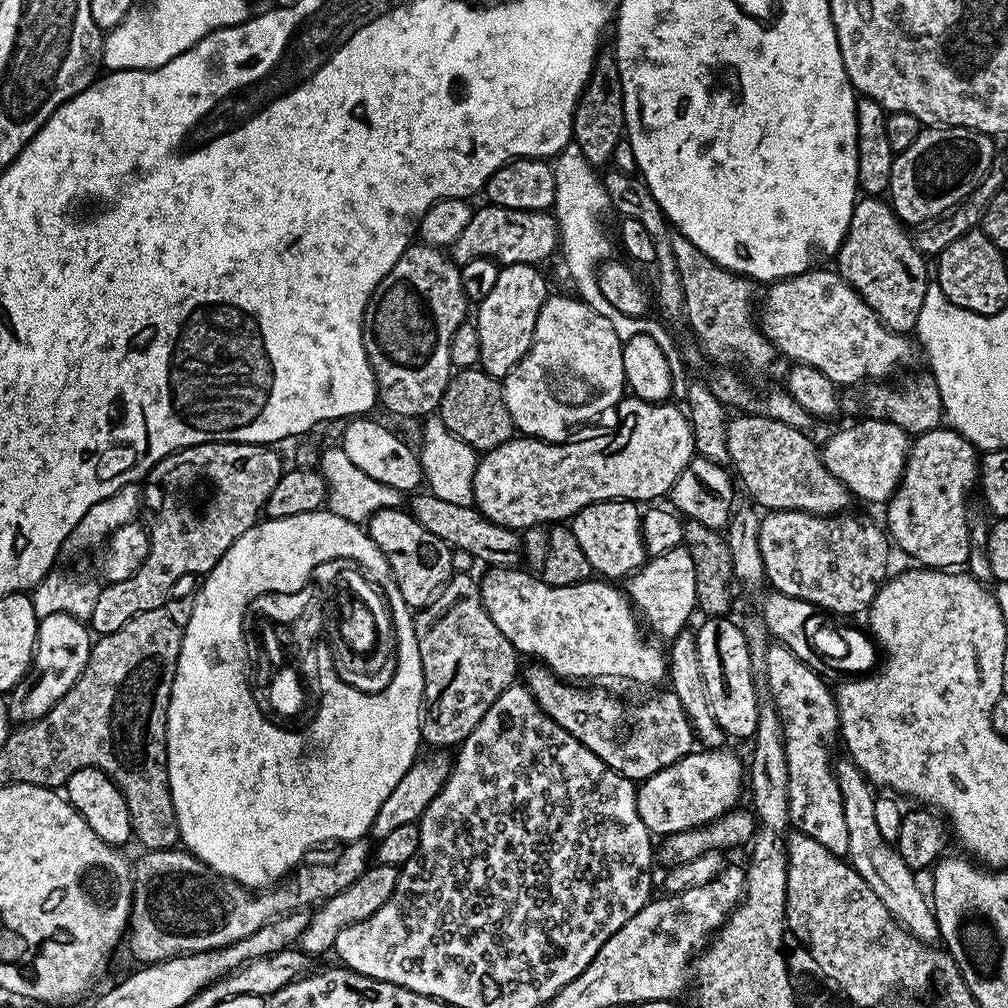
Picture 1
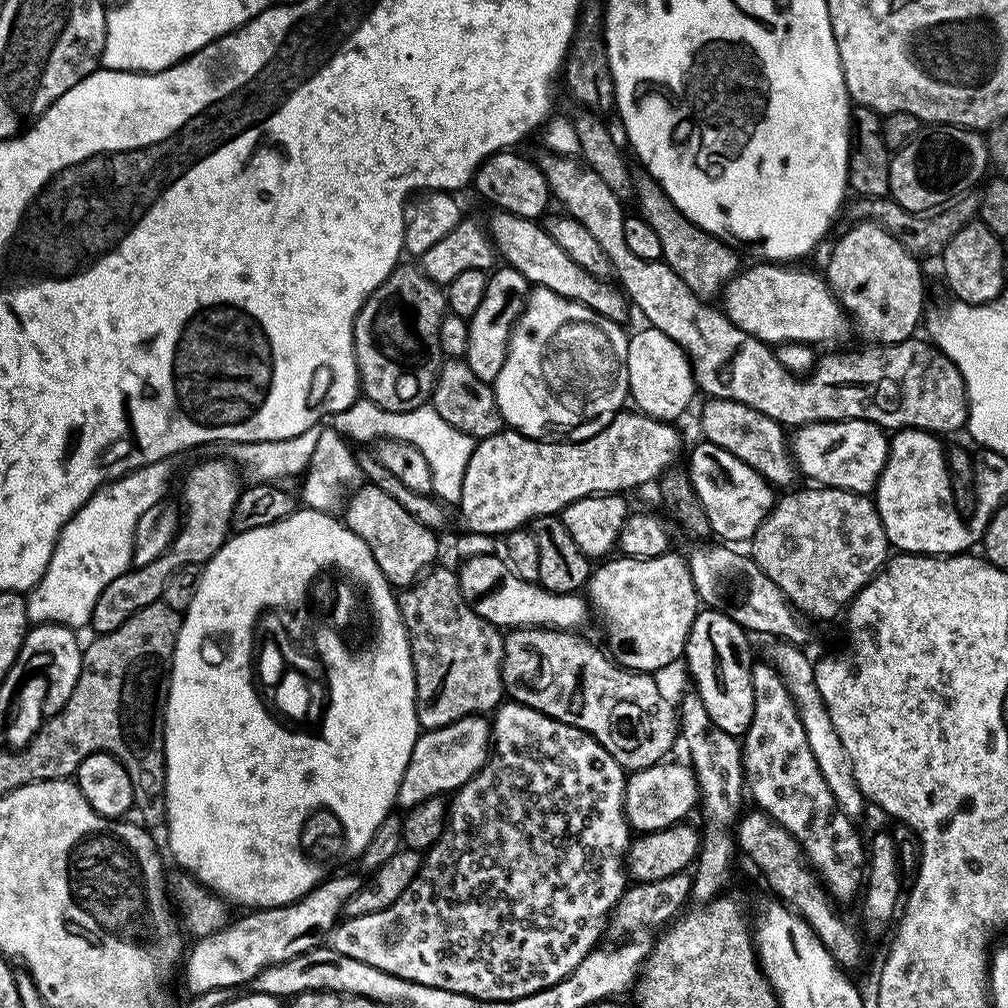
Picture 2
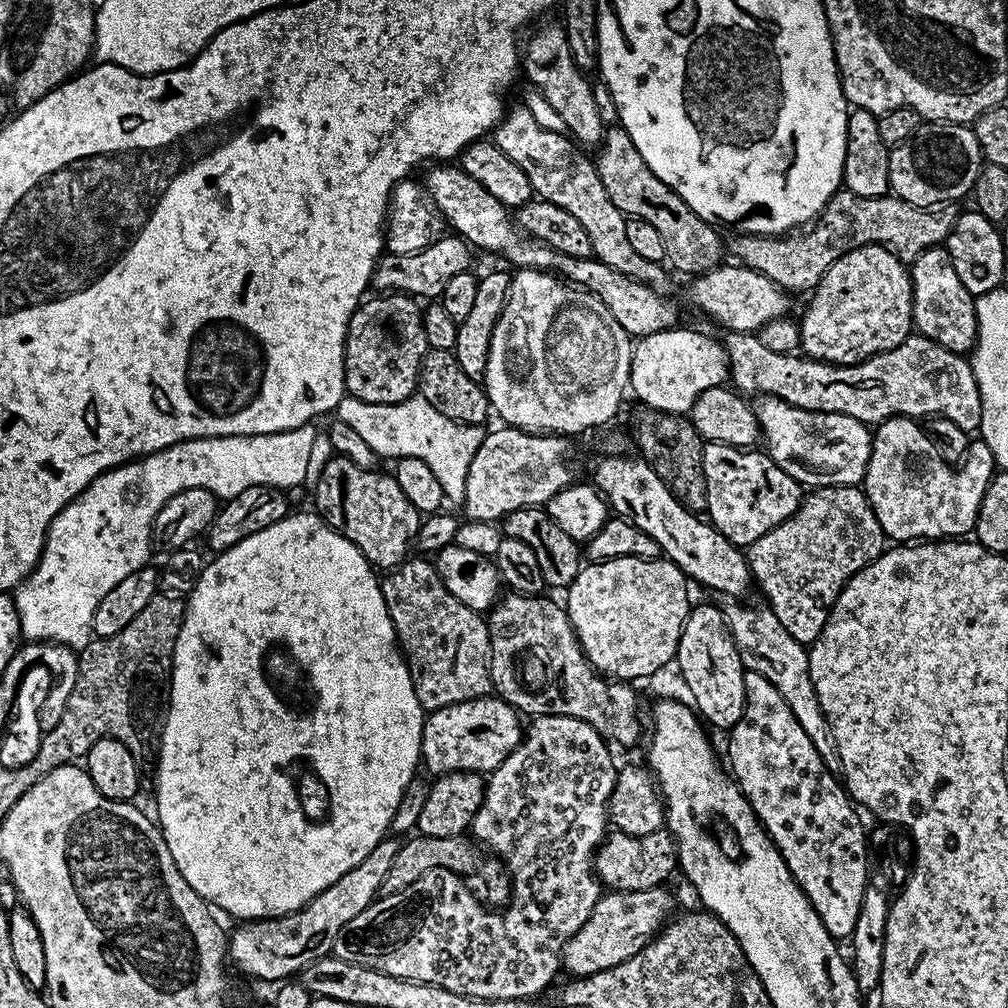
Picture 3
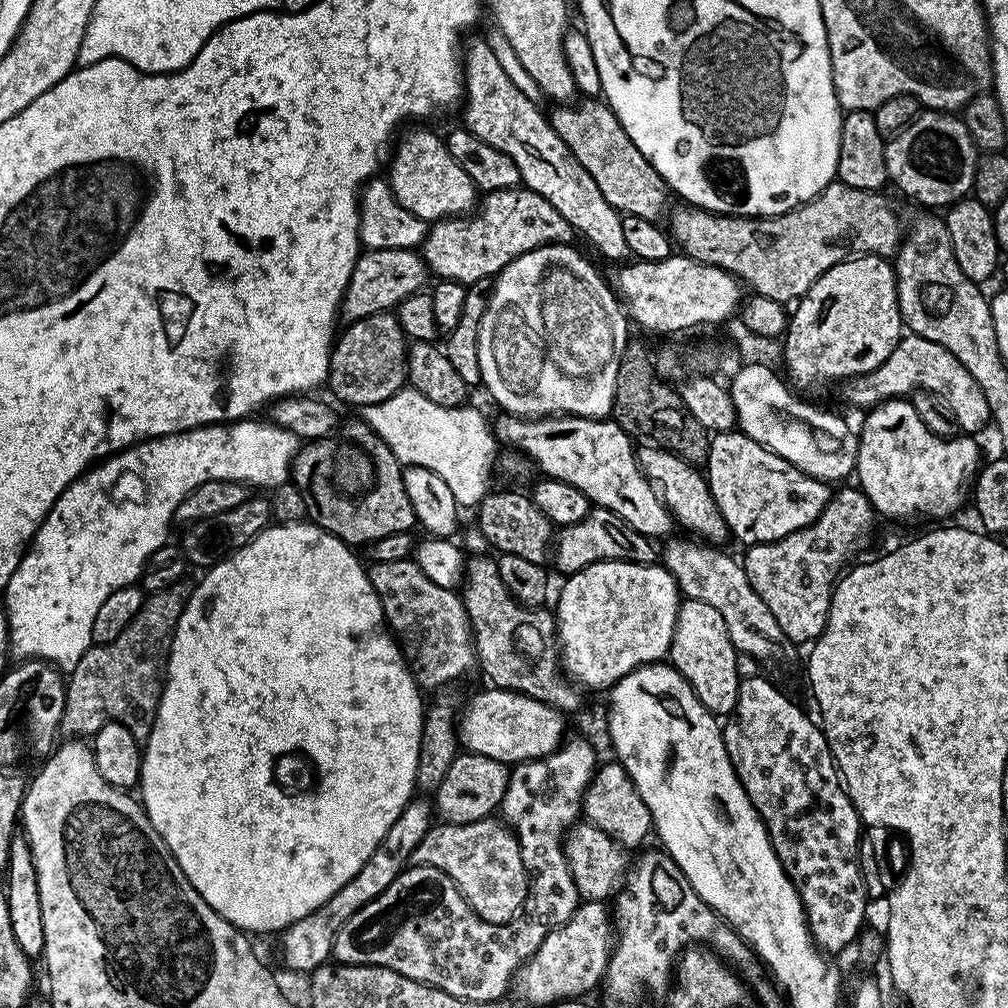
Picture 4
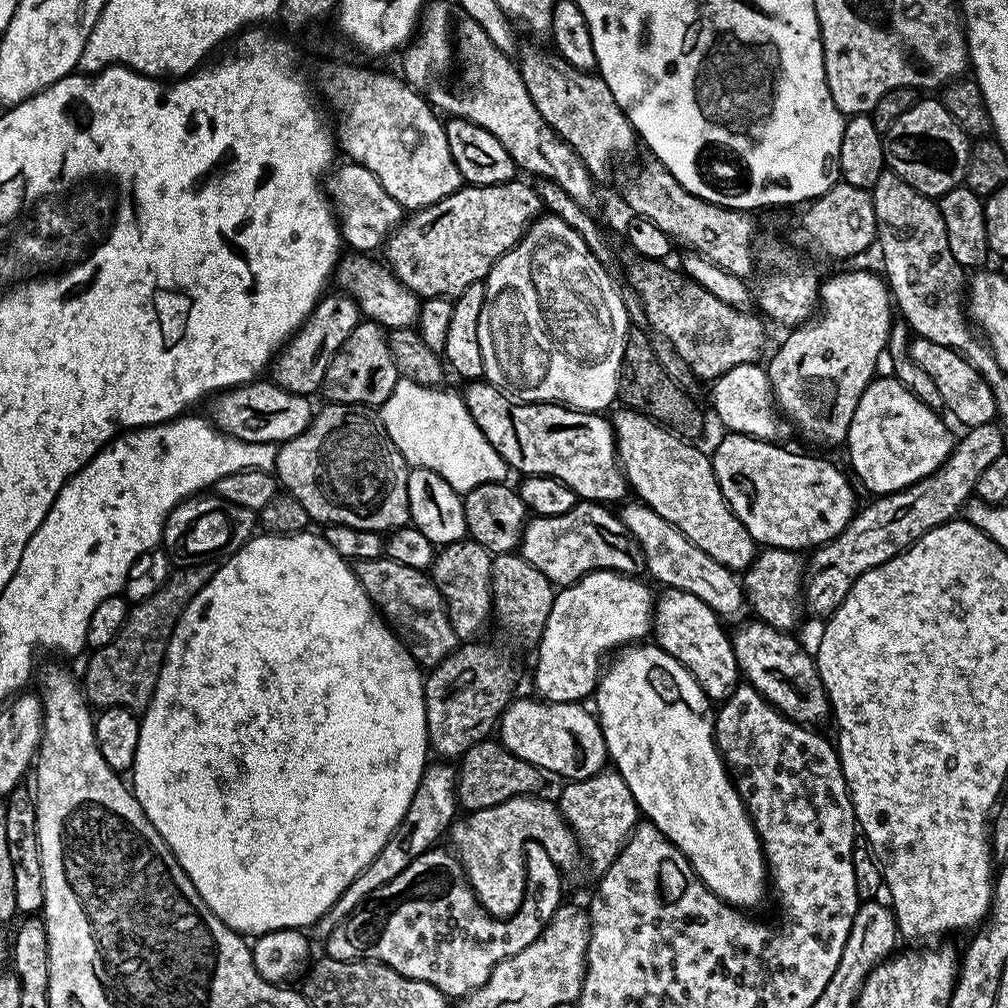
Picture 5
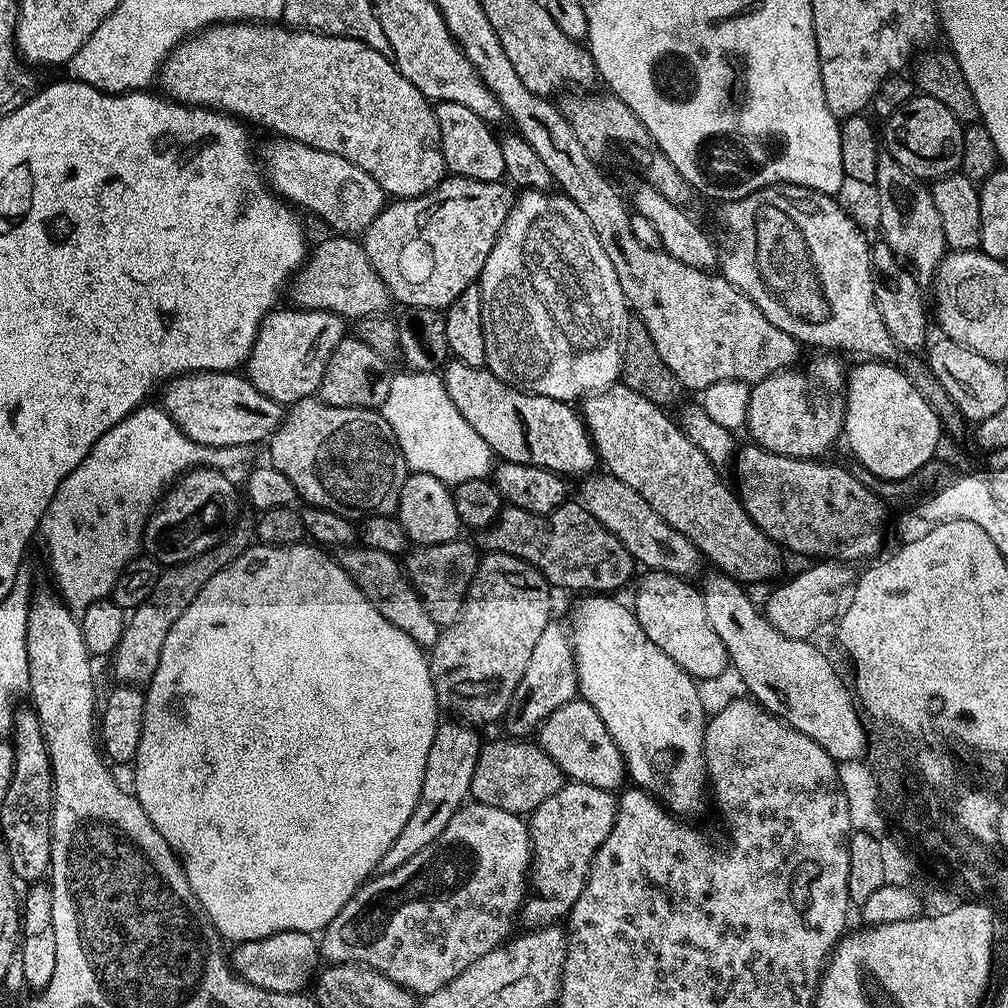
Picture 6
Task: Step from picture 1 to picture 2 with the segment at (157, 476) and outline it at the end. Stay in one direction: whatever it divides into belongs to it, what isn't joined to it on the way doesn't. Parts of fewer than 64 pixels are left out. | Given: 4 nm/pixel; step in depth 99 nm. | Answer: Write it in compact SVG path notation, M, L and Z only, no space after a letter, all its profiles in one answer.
M231 459L204 460L196 464L184 476L184 500L182 499L182 519L180 528L172 545L164 551L150 566L145 568L133 567L122 573L104 590L94 606L90 628L93 633L118 630L126 618L130 618L138 610L157 603L163 597L164 587L170 578L182 566L191 564L203 565L218 549L224 545L232 528L234 506L240 498L242 484L237 465Z

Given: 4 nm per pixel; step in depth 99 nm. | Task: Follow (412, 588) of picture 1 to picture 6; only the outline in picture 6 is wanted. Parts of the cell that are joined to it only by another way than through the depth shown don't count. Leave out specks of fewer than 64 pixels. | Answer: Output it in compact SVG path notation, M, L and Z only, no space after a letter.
M315 395L299 400L287 409L280 428L267 441L271 467L282 470L294 482L296 495L305 505L334 510L353 522L366 516L390 516L399 509L402 486L410 469L390 422L374 408L343 408L323 404Z

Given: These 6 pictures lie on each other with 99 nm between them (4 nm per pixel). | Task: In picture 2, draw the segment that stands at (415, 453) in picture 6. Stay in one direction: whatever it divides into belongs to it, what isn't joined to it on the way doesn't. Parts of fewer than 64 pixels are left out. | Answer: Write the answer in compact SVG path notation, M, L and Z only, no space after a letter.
M357 398L353 404L346 406L346 410L338 410L330 417L330 426L349 442L364 444L366 446L371 442L379 442L382 440L401 440L410 446L414 446L414 450L418 450L422 454L422 458L426 458L426 463L430 466L430 478L432 479L432 492L436 499L443 500L445 505L459 505L462 498L462 478L466 478L466 466L470 462L470 454L476 449L477 441L468 436L462 430L458 430L454 426L450 426L450 422L446 422L446 418L442 418L442 414L438 414L438 410L434 410L430 406L423 408L415 408L414 410L382 410L382 406L378 406L374 402L363 398Z

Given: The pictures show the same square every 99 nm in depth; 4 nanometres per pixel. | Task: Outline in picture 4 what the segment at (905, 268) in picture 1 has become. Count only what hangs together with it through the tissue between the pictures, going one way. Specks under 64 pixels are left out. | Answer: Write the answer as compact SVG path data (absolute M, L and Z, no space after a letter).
M879 254L849 256L838 266L826 270L826 274L822 274L822 278L818 278L818 282L810 286L808 293L795 301L782 337L784 364L788 367L787 379L800 389L816 388L819 384L830 383L831 380L847 380L849 376L861 376L890 358L901 335L902 321L896 293L895 267Z

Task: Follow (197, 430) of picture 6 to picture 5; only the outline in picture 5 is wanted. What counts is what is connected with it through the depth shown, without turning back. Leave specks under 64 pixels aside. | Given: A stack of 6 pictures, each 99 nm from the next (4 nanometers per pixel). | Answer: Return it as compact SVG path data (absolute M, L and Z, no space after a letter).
M257 378L251 384L225 388L211 397L210 420L220 431L242 442L266 442L279 446L290 438L298 438L298 434L310 426L314 415L312 402L307 396L278 387L271 379Z

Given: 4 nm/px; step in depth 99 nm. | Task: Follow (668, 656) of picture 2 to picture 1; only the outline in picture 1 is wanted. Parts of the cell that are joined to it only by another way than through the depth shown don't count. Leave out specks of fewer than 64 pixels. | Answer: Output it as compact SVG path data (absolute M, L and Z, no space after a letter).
M681 546L661 556L645 559L644 566L627 577L626 595L632 607L660 636L671 638L689 627L688 619L697 611L694 590L694 558Z

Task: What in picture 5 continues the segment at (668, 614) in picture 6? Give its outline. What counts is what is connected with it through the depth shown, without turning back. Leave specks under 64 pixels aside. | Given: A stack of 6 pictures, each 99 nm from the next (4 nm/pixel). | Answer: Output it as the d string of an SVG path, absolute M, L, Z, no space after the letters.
M664 588L661 593L654 604L655 643L700 683L709 700L727 700L738 687L736 676L741 675L741 670L736 664L729 633L724 633L725 625L702 598L694 598L694 594L677 588Z

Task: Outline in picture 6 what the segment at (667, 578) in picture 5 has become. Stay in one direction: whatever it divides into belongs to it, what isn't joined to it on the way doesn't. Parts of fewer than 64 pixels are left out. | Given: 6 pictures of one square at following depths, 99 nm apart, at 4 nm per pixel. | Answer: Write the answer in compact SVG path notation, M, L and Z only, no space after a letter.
M610 474L596 475L589 475L583 481L584 509L594 514L594 518L598 518L598 522L602 522L602 526L606 526L606 530L610 530L610 534L614 534L614 538L618 538L618 542L622 542L626 550L630 550L637 565L644 567L645 564L645 569L669 572L671 576L691 577L690 574L699 568L700 563L702 564L702 557L697 547L661 518L652 509L650 502L646 502L642 494L638 494L638 490L630 490L626 482Z

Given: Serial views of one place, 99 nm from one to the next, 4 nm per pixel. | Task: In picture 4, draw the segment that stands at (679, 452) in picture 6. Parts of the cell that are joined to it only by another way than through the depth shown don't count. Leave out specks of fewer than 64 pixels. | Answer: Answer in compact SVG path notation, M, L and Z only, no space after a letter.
M655 446L641 447L638 452L640 468L650 486L658 494L658 498L665 504L668 511L672 513L672 519L677 525L689 528L697 532L709 545L723 545L724 539L729 539L730 533L726 522L722 518L722 510L712 497L712 491L708 485L705 473L697 467L687 464L682 458L675 456L673 452L667 452L665 448Z

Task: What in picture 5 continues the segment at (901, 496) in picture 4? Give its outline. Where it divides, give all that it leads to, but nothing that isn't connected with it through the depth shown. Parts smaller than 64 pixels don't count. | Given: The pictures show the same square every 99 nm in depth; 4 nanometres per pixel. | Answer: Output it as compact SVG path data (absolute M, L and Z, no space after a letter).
M891 374L877 375L862 390L862 398L858 398L858 410L854 410L854 422L850 422L850 430L846 441L848 460L856 471L855 479L865 484L872 494L897 492L922 478L926 478L952 453L954 435L944 425L941 413L935 408L926 406L902 382L898 382Z

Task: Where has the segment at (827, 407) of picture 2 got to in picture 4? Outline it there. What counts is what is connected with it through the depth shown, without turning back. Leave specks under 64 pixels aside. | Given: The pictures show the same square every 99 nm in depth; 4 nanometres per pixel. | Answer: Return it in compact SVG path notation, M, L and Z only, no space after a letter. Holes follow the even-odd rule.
M487 39L472 40L469 44L467 41L462 52L462 67L464 69L463 127L473 132L482 142L486 142L486 146L494 146L494 150L506 154L506 158L510 158L510 162L518 166L523 187L542 194L542 198L546 198L546 202L550 202L550 206L554 206L554 210L558 210L558 214L562 214L562 218L570 222L573 233L580 235L581 232L606 259L623 261L629 255L629 251L622 238L621 213L617 212L614 206L610 206L606 198L602 198L602 190L598 190L594 178L586 174L586 170L580 165L578 158L574 158L566 142L558 138L558 134L552 129L551 119L545 113L544 116L540 113L541 107L530 102L530 98L526 98L526 94L522 94L522 90L518 90L518 86L510 82L510 77L506 75L506 70L502 70L494 50L490 50ZM911 334L901 335L898 346L874 370L870 370L861 376L849 376L847 380L839 381L840 396L848 404L857 404L861 410L874 408L883 400L895 400L897 398L911 397L913 392L933 392L934 395L940 396L950 410L954 410L954 418L958 422L960 432L964 434L980 434L984 427L989 427L992 411L986 402L986 394L978 382L938 342L930 342L921 336Z

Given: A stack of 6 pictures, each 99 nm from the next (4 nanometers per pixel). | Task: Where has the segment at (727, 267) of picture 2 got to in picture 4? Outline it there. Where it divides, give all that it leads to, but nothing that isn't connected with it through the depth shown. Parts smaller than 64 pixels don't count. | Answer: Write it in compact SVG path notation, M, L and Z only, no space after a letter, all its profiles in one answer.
M584 98L579 102L580 108L575 108L575 103L564 102L553 107L556 109L550 112L552 129L558 138L566 142L574 158L578 158L586 174L594 178L598 190L602 190L602 198L606 198L606 202L610 202L610 206L614 206L617 212L624 216L663 221L670 208L670 189L658 170L654 170L642 150L630 142L630 134L622 130L622 122L618 122L607 103L596 98Z

